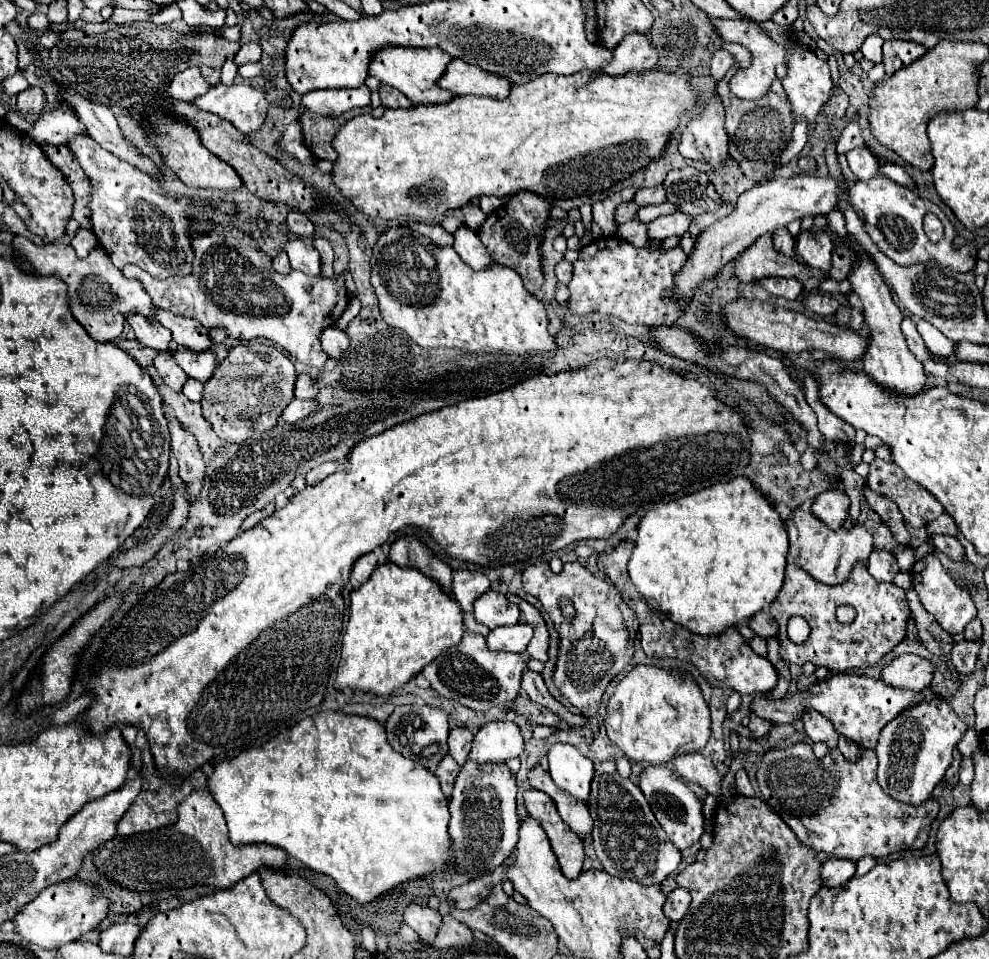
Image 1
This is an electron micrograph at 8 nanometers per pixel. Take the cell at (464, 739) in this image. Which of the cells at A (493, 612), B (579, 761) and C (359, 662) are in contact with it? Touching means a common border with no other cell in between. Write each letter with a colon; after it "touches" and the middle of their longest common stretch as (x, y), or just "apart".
A: apart
B: apart
C: apart

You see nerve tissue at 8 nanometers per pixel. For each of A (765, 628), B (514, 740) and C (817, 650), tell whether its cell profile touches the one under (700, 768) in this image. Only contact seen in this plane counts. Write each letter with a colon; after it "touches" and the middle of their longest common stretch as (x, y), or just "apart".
A: apart
B: apart
C: apart

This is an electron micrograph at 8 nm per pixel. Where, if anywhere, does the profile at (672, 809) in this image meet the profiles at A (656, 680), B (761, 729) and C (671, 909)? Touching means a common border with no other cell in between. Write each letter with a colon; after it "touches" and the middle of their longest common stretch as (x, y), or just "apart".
A: touches (656, 764)
B: apart
C: apart

